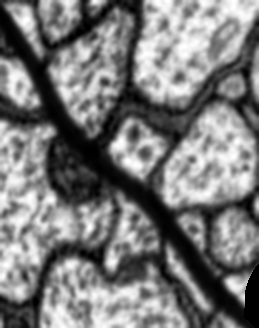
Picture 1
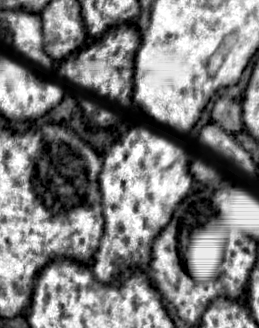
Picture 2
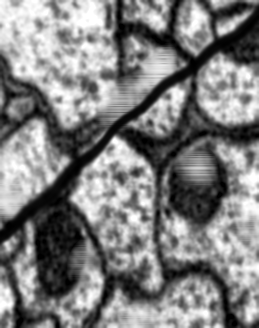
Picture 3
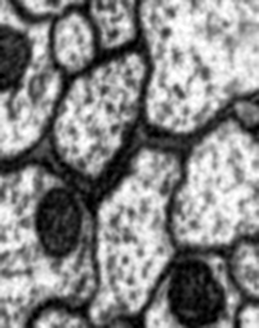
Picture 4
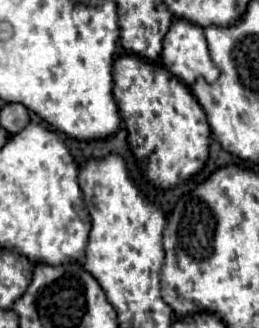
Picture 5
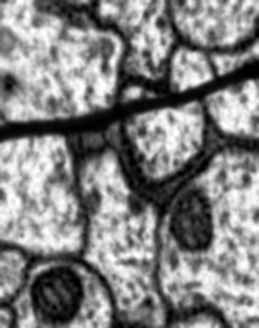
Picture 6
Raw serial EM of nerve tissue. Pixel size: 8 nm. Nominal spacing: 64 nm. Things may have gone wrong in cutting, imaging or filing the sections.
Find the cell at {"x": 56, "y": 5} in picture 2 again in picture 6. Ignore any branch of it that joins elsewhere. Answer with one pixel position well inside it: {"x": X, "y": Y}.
{"x": 190, "y": 78}

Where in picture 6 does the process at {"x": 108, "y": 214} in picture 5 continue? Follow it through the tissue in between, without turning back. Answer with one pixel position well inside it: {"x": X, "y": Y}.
{"x": 122, "y": 228}

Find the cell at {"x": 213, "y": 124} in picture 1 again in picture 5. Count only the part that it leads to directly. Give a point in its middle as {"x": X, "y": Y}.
{"x": 32, "y": 201}

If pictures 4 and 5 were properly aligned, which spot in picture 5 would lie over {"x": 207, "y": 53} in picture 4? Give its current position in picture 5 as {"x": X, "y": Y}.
{"x": 51, "y": 53}

